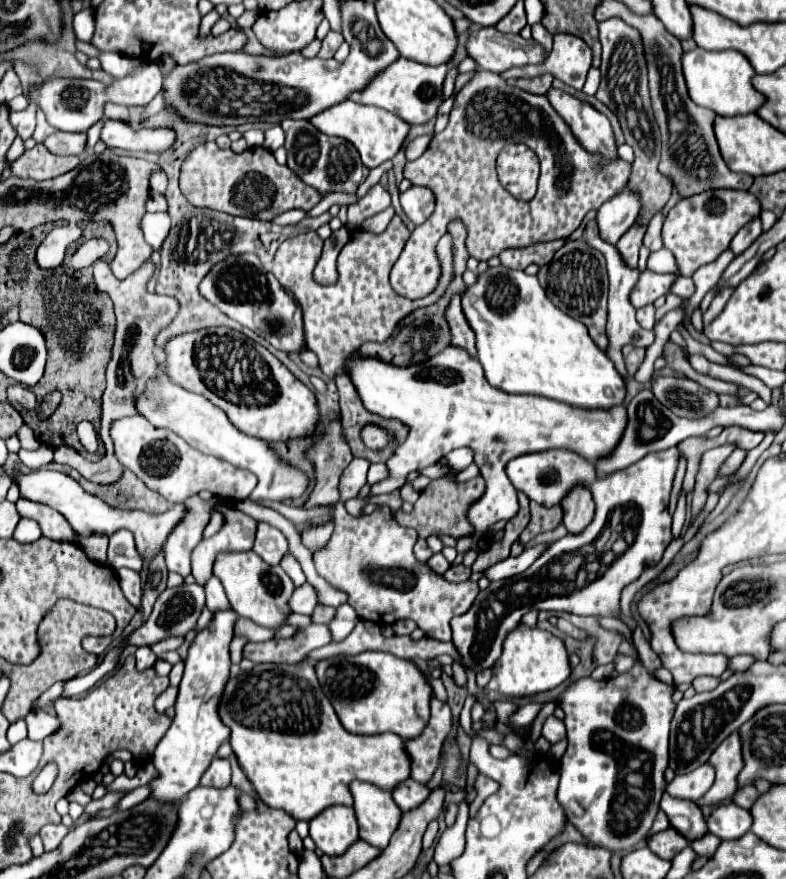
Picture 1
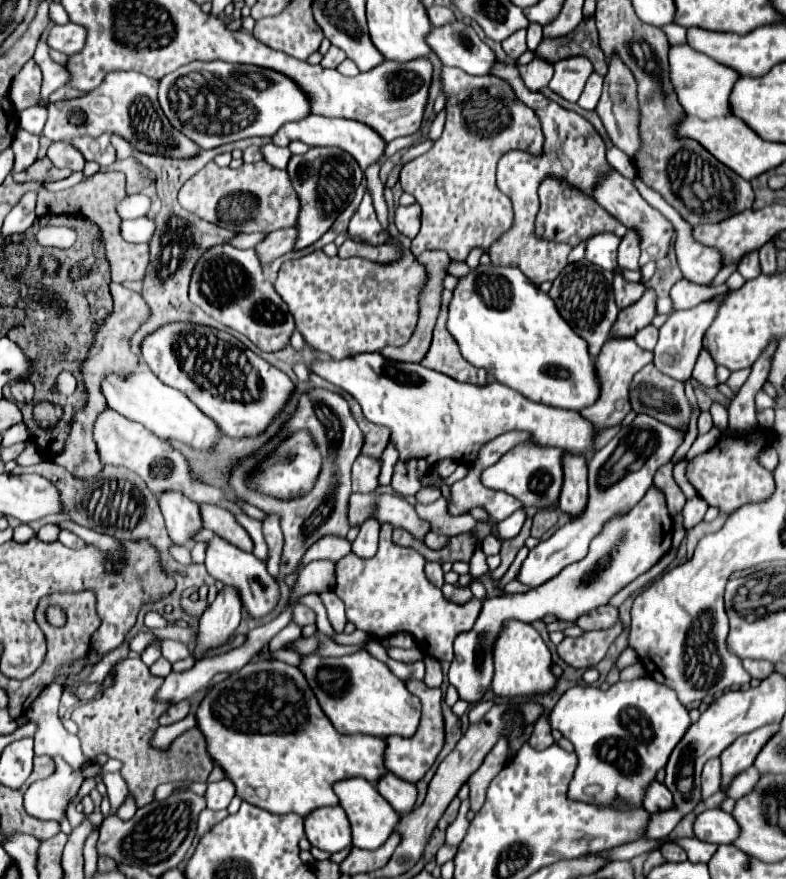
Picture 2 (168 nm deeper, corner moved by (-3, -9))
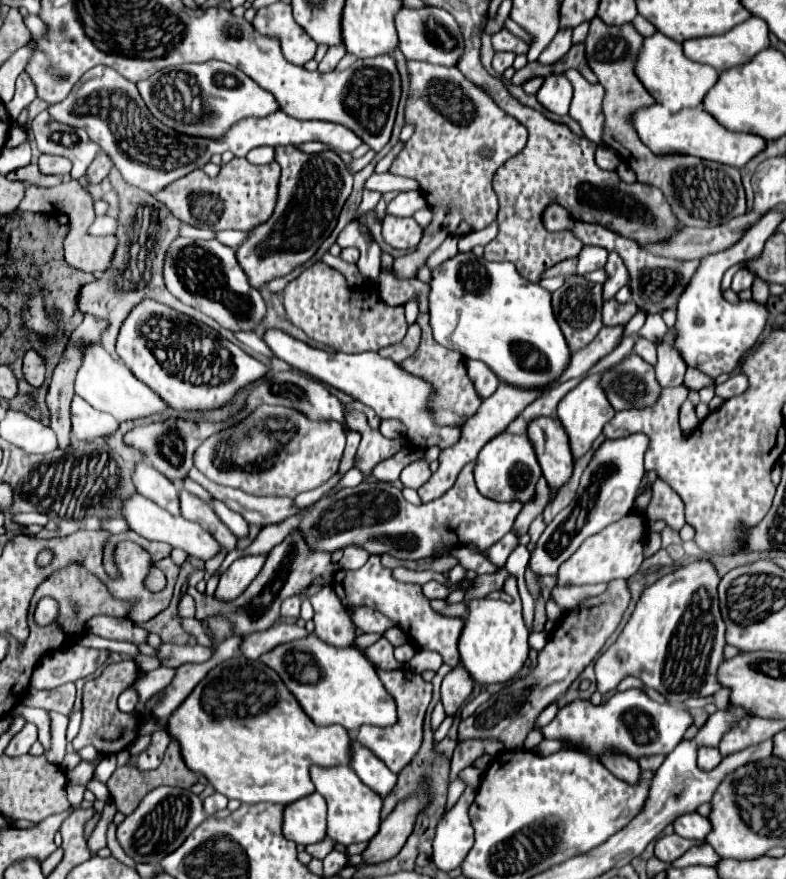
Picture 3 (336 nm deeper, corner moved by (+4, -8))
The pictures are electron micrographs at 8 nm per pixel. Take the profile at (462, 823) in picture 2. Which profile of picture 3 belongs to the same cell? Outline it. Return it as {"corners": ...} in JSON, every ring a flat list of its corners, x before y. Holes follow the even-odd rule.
{"corners":[[456,779,456,781,454,781,450,787,448,787,448,801,446,801,446,811,448,811,448,809,452,809,452,805,454,805,454,803,460,799,460,795,464,793,464,787,466,787,466,785,464,785,460,779]]}

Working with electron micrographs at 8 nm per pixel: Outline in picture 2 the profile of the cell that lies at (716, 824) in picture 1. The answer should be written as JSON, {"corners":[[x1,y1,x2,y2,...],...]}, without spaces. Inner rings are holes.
{"corners":[[705,810,693,824,695,838,711,844,731,844,737,838,737,822,723,810]]}

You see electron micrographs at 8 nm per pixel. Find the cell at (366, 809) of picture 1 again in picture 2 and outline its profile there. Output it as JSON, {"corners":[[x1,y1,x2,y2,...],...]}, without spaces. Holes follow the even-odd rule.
{"corners":[[365,778,339,780,339,782,333,784,333,790,339,798,339,804,347,812,347,818,349,818,349,824,351,824,353,846,367,848,367,850,379,848,389,838,389,834,395,830,395,826,399,822,399,814,393,810,393,806]]}

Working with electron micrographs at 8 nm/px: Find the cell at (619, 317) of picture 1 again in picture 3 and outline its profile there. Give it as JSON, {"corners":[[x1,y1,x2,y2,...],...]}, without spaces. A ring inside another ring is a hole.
{"corners":[[604,371,600,373,590,373,586,375,560,403,558,403,558,419,564,427,564,431,568,433,568,439,570,439,570,449,572,449,572,455,574,459,582,457,594,443,594,439,602,433,604,425,614,417,614,407,610,405,602,385,600,385,600,379,602,379]]}

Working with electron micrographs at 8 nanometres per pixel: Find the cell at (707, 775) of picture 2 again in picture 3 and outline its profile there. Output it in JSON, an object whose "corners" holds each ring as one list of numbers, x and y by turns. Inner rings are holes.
{"corners":[[700,747,698,751,698,767,704,771,712,771,722,761,722,755,716,747]]}

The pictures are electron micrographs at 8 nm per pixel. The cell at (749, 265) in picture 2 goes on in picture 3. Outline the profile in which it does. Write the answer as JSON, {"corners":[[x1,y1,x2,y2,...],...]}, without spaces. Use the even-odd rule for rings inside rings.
{"corners":[[740,269,734,279,732,279,732,291,738,293,742,289,750,289,752,287,752,281,754,281,754,273,750,273,750,269]]}

